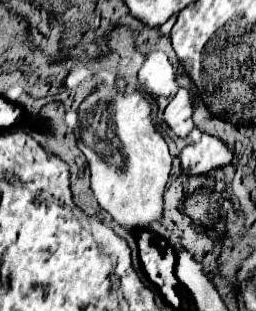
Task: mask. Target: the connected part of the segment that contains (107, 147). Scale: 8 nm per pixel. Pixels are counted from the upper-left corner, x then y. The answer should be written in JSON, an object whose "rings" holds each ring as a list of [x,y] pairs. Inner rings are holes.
{"rings":[[[101,84],[91,96],[87,96],[79,106],[79,148],[87,156],[91,170],[91,190],[99,206],[113,216],[113,220],[135,234],[137,230],[147,230],[153,222],[163,218],[163,192],[171,172],[171,154],[165,138],[157,132],[151,120],[151,104],[141,92],[131,96],[119,94],[115,88]]]}

